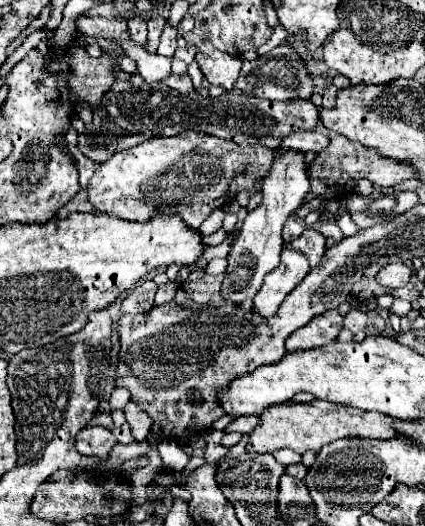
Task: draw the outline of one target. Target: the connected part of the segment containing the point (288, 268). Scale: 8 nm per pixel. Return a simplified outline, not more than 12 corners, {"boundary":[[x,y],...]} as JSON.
{"boundary":[[284,249],[266,275],[254,311],[274,317],[286,295],[308,275],[302,253]]}

